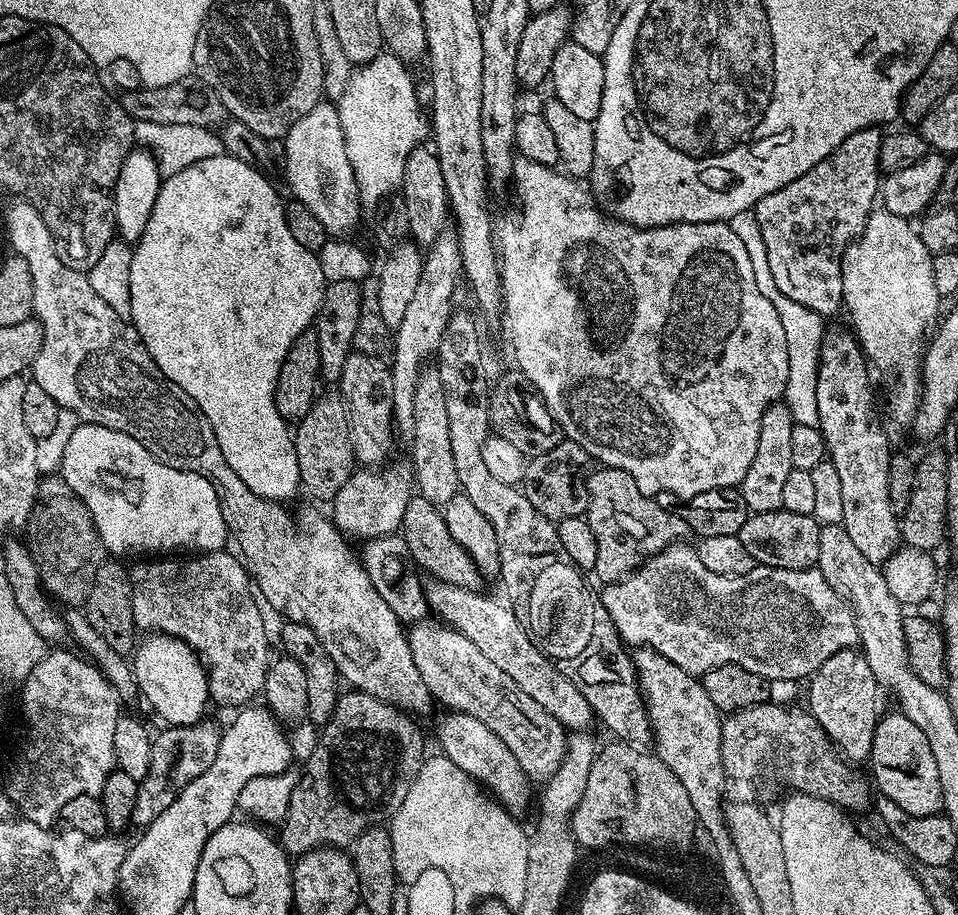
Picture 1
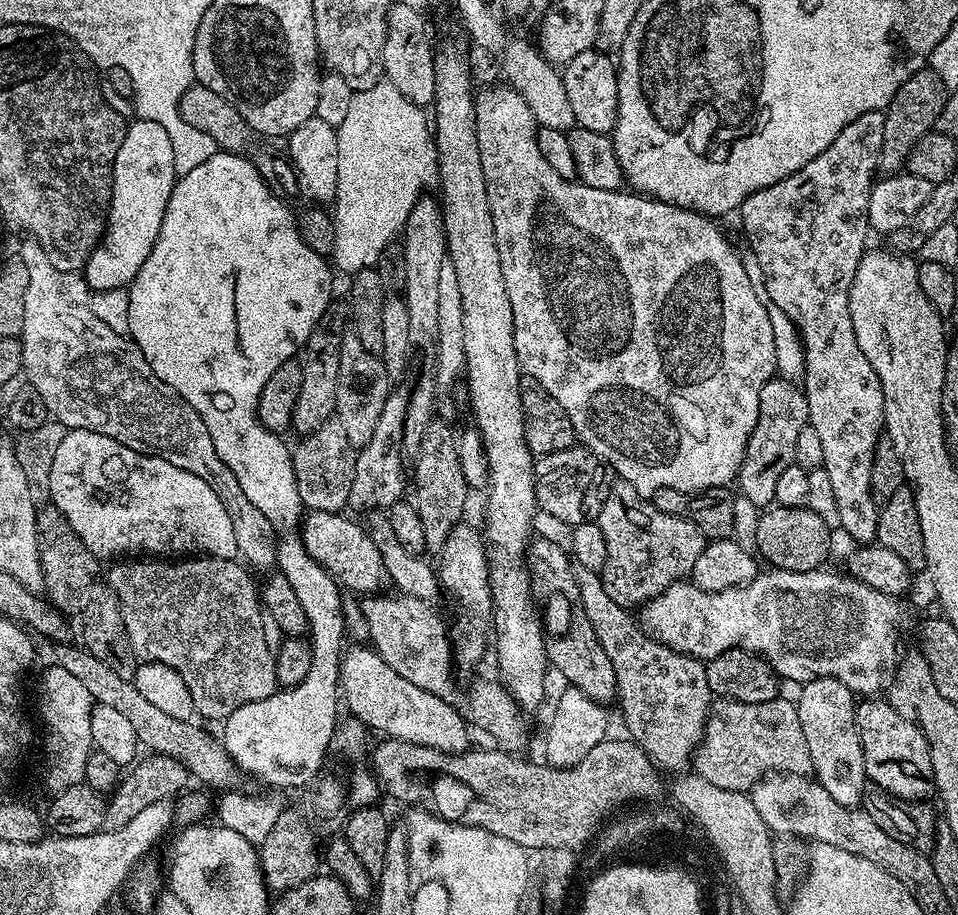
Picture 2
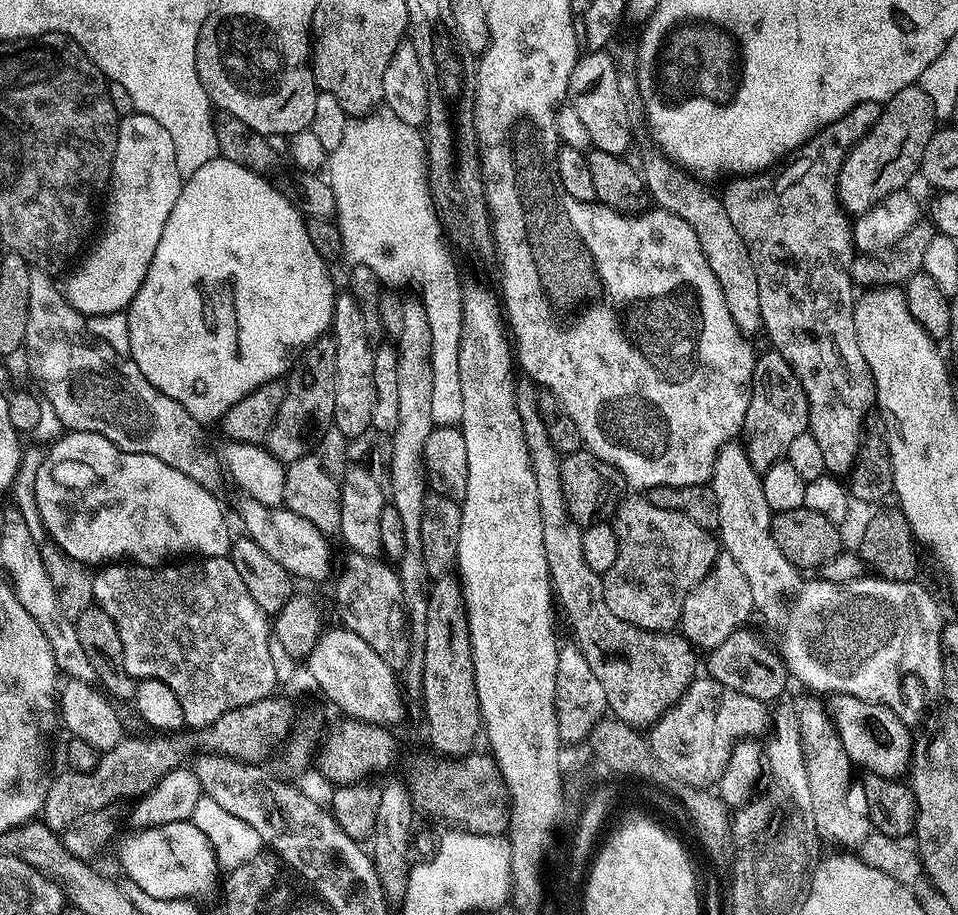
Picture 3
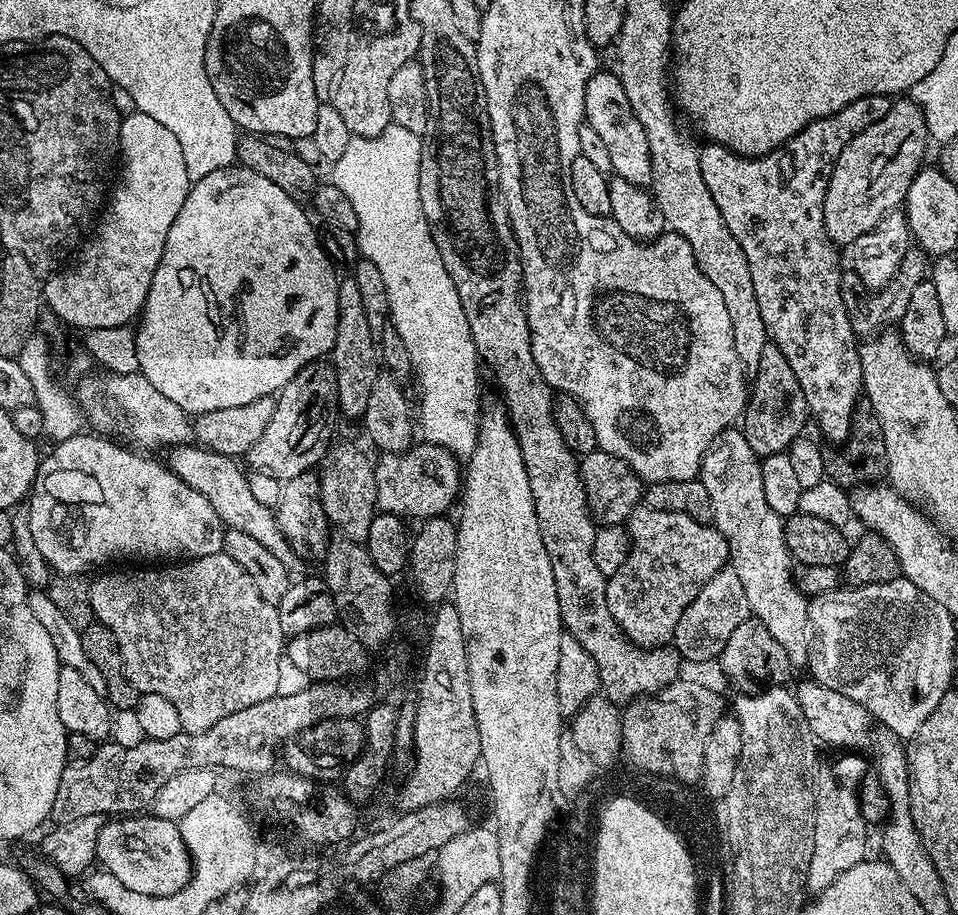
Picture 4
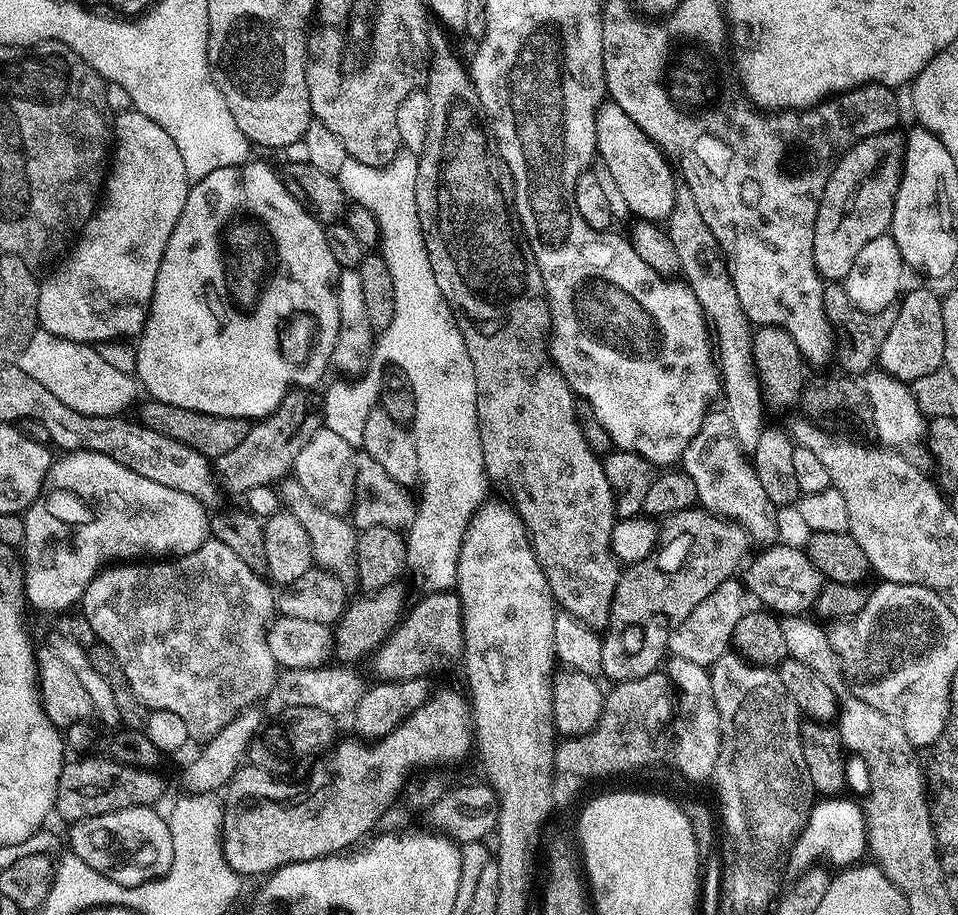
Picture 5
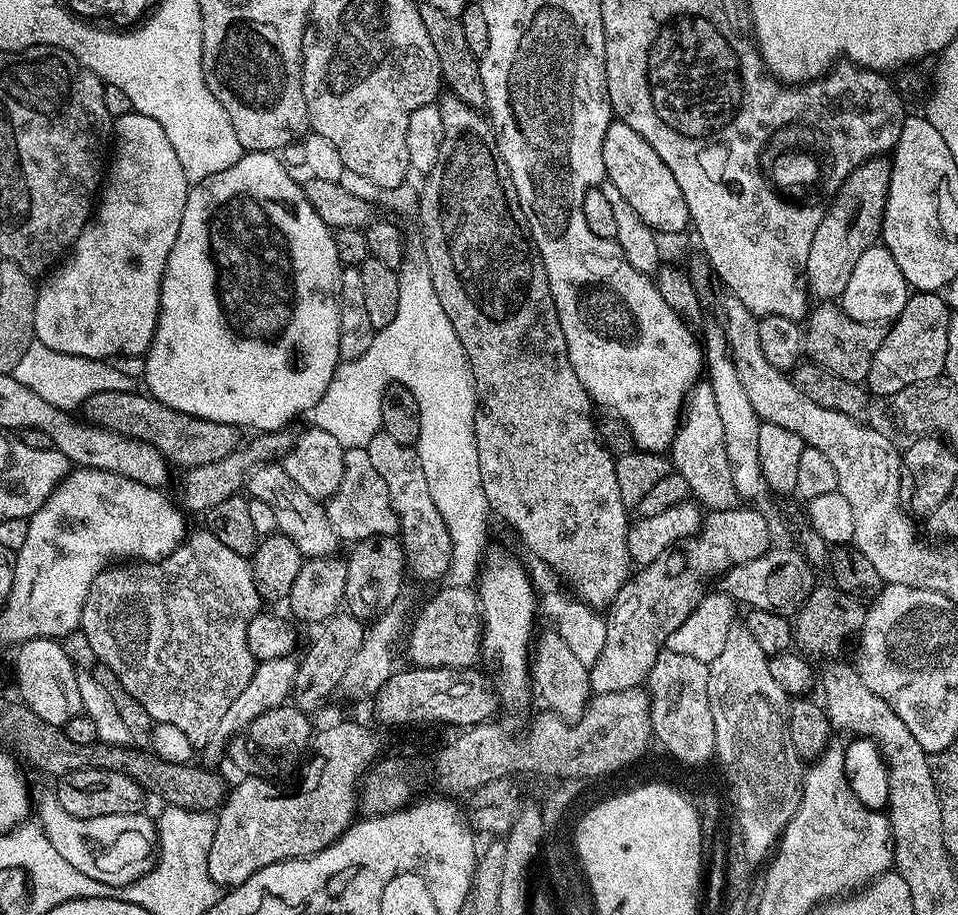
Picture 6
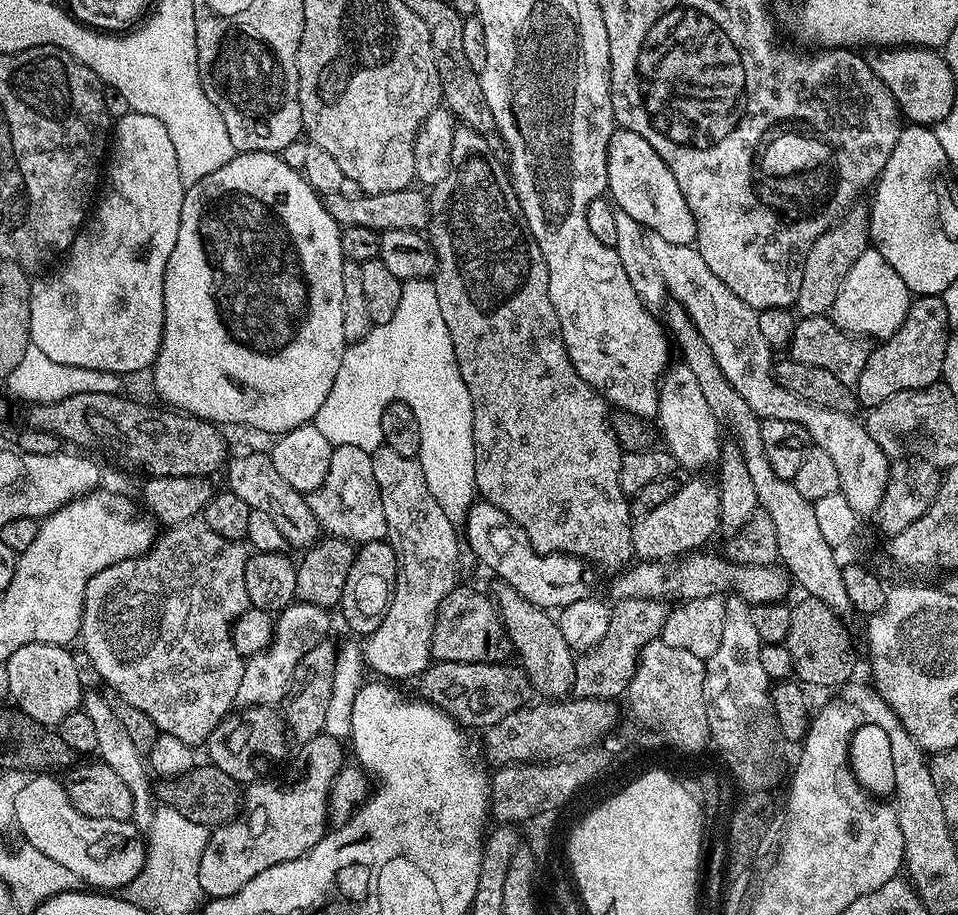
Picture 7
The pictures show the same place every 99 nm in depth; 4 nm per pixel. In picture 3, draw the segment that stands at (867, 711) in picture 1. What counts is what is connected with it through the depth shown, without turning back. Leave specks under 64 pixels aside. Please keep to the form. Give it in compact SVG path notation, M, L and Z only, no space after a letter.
M816 696L804 699L796 710L796 725L799 730L800 747L808 776L809 793L816 828L823 839L834 840L848 846L859 846L871 833L871 820L868 814L858 808L852 810L848 800L850 786L854 784L854 765L841 742L831 713Z

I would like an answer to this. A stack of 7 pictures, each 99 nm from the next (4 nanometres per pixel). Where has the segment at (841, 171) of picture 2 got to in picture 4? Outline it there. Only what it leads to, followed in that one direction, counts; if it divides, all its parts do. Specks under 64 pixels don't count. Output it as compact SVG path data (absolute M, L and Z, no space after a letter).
M887 96L858 98L842 110L810 122L800 133L786 141L780 148L766 153L765 156L739 156L738 153L715 142L705 143L705 148L699 149L700 170L702 179L706 182L706 190L710 190L710 198L714 198L714 203L718 206L719 213L722 214L722 222L726 222L726 226L730 226L730 234L734 234L734 238L738 238L738 246L742 246L742 254L746 254L746 262L750 262L750 278L754 282L754 294L758 298L758 314L762 314L762 322L768 331L769 341L776 344L778 350L782 350L782 354L786 357L786 362L790 362L790 370L794 370L794 378L798 378L798 382L802 386L802 394L806 394L809 417L814 421L814 424L816 420L821 434L832 444L841 443L840 445L843 445L850 437L852 414L856 409L857 402L862 399L864 391L864 375L860 361L862 348L859 343L856 345L858 334L852 328L853 317L848 316L848 308L844 305L844 296L840 293L840 256L836 253L839 251L837 245L833 244L829 238L824 225L824 199L832 167L838 162L838 154L842 154L842 150L866 126L878 122L878 118L882 118L882 114L886 114L886 110L890 110L891 105L892 100Z

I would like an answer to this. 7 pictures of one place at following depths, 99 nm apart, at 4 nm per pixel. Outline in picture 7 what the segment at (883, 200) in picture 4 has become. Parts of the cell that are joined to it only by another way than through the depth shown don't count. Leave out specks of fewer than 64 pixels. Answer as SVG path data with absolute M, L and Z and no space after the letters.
M853 206L810 246L810 254L806 254L806 262L802 266L802 286L798 290L798 298L794 305L801 317L822 316L831 313L834 298L838 298L838 289L850 274L850 266L862 258L862 254L870 246L868 239L868 208Z

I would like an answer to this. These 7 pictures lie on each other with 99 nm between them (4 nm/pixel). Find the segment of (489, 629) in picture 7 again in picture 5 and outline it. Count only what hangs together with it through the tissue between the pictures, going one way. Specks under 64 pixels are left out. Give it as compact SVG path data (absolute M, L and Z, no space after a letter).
M455 591L430 592L405 611L399 626L371 653L372 672L380 682L389 680L419 680L427 677L431 668L464 651L464 619L460 597Z

